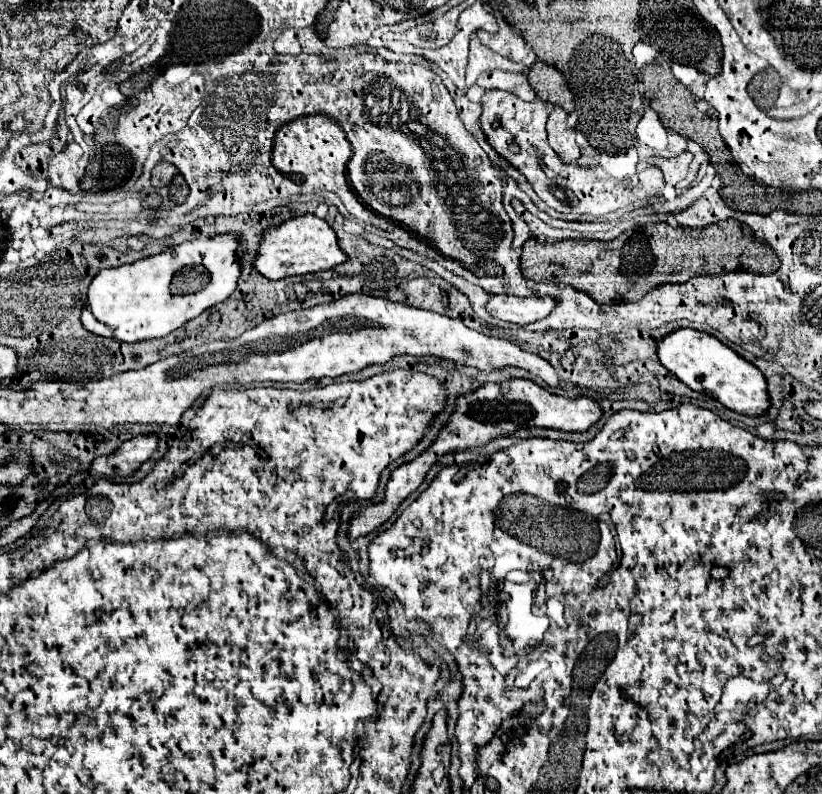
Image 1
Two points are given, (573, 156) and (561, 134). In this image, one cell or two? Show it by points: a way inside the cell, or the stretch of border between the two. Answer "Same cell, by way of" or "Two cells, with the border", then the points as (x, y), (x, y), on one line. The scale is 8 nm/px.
Same cell, by way of (568, 152)

